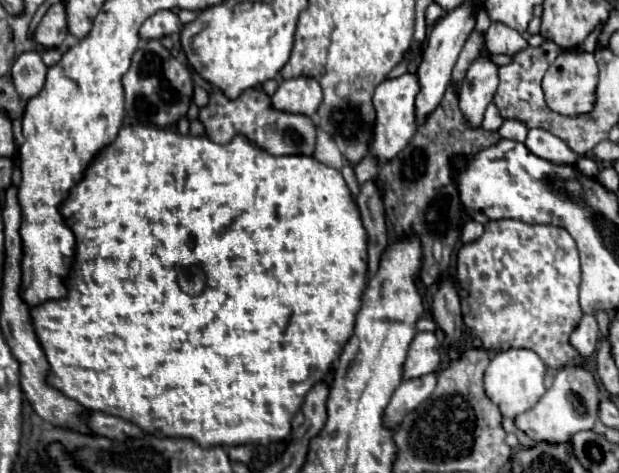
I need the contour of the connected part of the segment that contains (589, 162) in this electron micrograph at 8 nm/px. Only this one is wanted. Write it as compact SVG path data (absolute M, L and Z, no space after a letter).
M580 157L576 161L576 167L588 177L596 177L600 173L600 163L594 157Z

